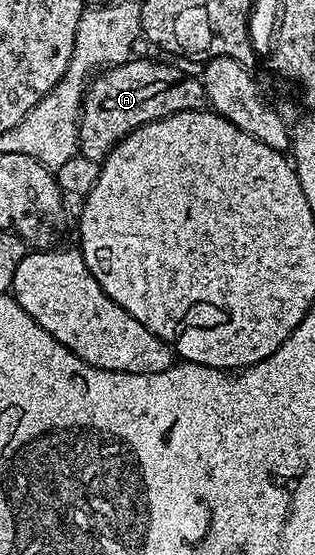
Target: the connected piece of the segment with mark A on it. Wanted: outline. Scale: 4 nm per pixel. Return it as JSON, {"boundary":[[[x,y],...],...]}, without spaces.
{"boundary":[[[132,58],[124,64],[110,65],[92,79],[83,96],[78,155],[102,162],[110,154],[111,147],[124,140],[135,128],[154,120],[164,120],[178,112],[202,109],[207,103],[202,79],[198,75],[190,76],[171,64]]]}

